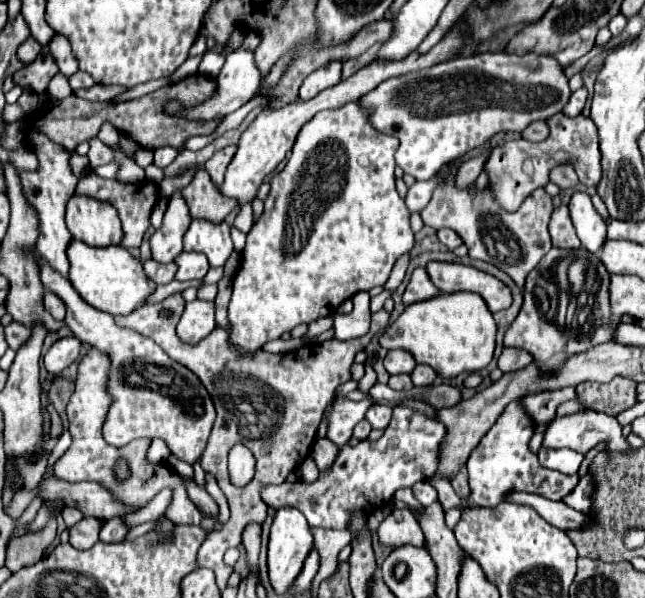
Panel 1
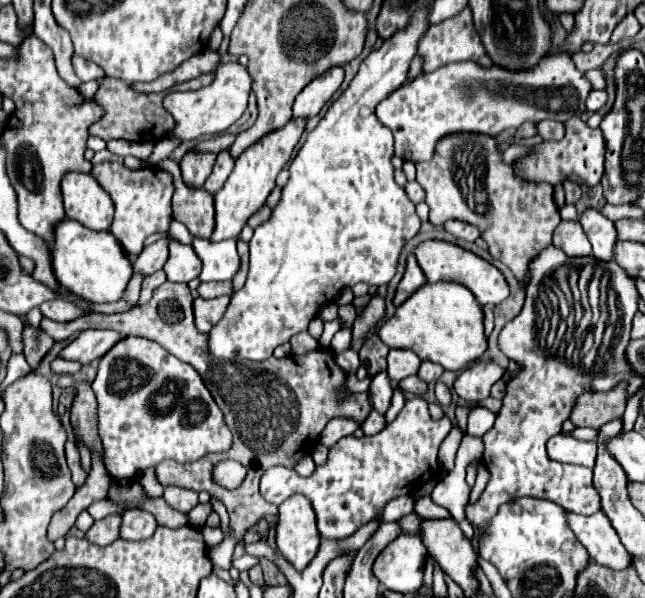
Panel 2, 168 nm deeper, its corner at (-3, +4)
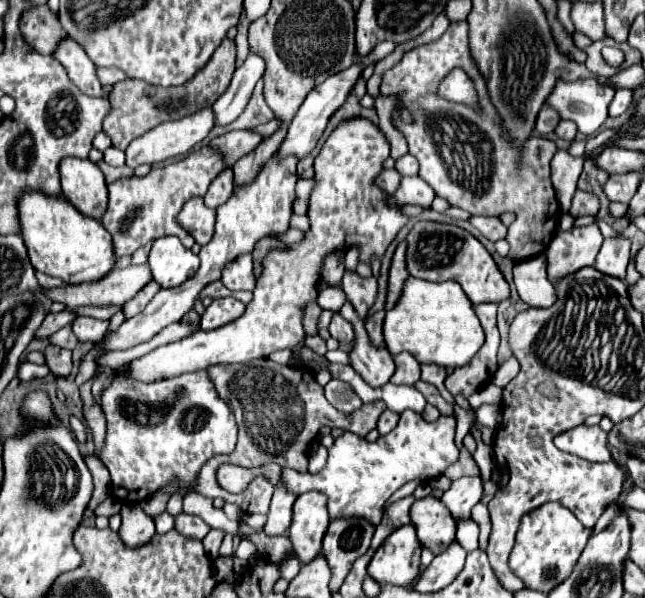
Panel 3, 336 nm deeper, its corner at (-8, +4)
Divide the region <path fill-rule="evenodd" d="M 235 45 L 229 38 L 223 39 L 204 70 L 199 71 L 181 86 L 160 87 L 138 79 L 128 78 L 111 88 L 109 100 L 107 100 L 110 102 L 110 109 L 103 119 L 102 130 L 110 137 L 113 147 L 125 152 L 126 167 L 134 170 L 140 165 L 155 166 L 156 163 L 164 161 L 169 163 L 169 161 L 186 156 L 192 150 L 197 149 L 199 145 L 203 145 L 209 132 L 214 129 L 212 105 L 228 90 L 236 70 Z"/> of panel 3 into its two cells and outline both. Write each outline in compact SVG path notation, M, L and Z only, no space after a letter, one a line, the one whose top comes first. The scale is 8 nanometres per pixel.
M229 38L223 39L204 70L199 71L181 86L160 87L130 78L117 83L111 88L107 100L110 102L110 109L102 124L102 130L110 137L112 146L125 151L131 141L138 139L154 127L168 121L188 118L188 115L214 105L216 99L220 99L221 95L228 90L236 70L235 45Z
M212 106L205 107L204 110L199 110L193 115L188 115L188 118L162 123L162 125L154 127L154 129L147 131L141 137L129 143L124 151L126 167L134 170L140 165L155 166L156 163L175 161L175 159L184 157L192 150L197 149L199 145L203 145L204 140L212 129L214 129Z

